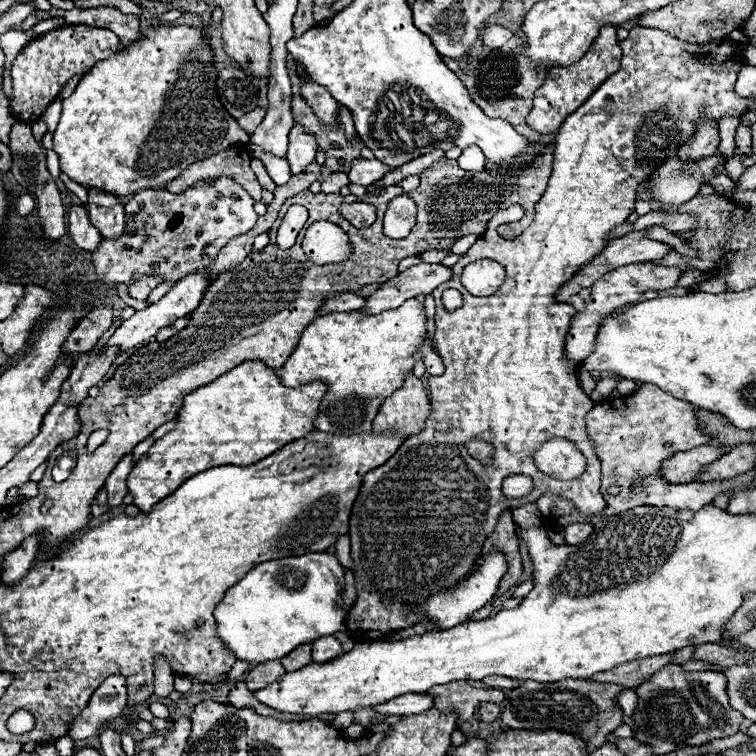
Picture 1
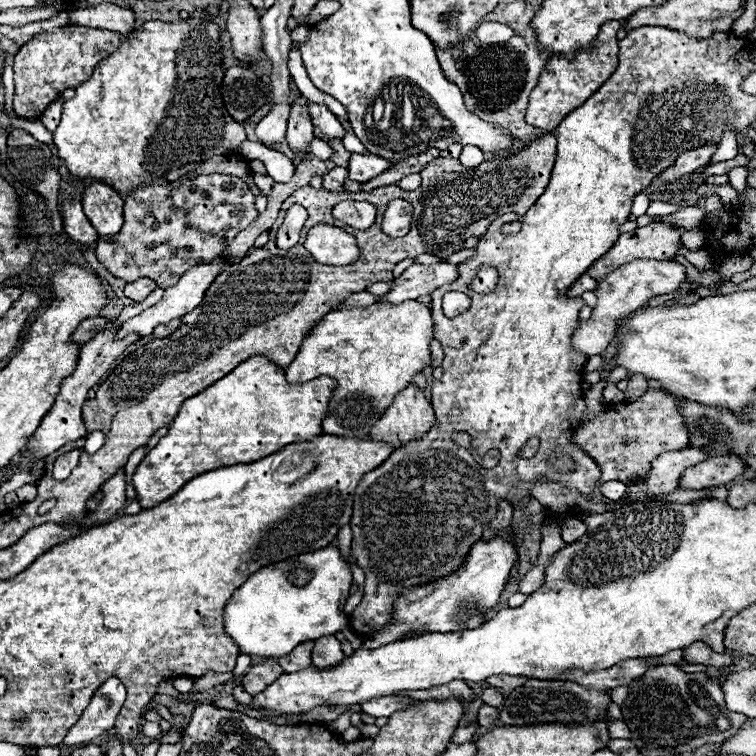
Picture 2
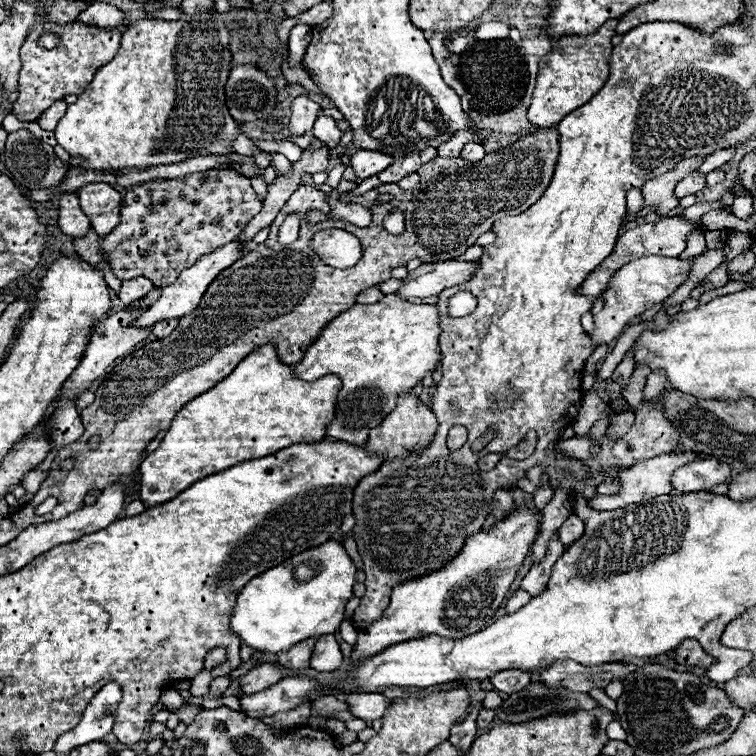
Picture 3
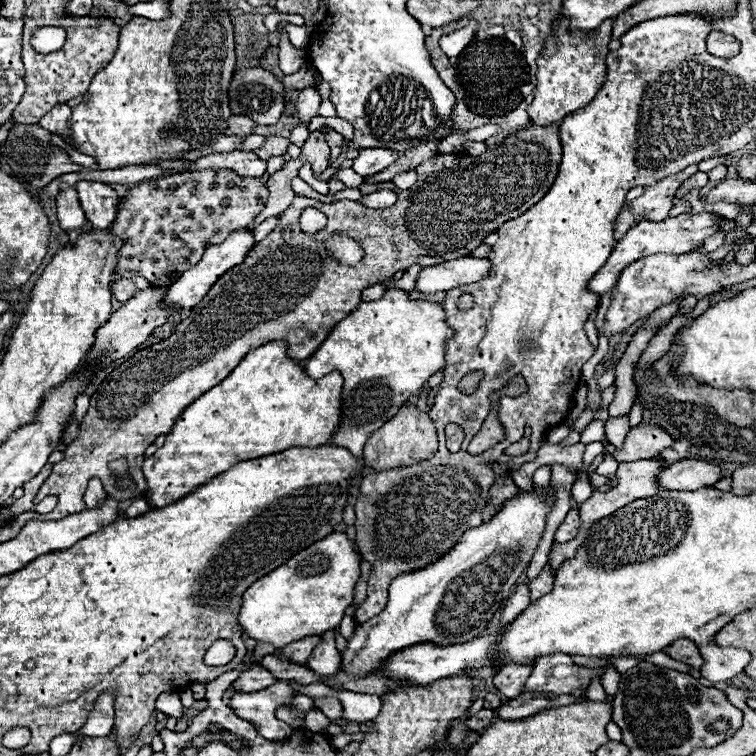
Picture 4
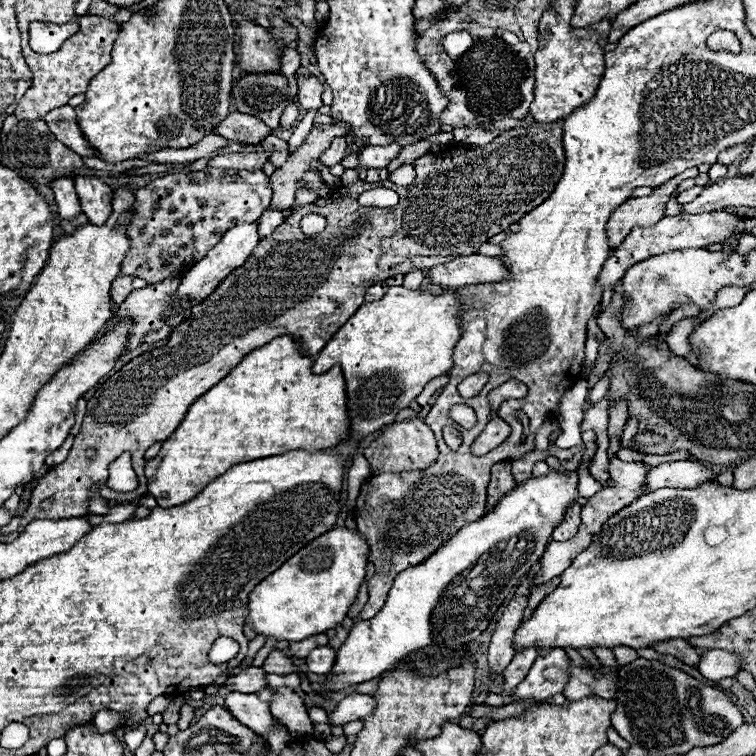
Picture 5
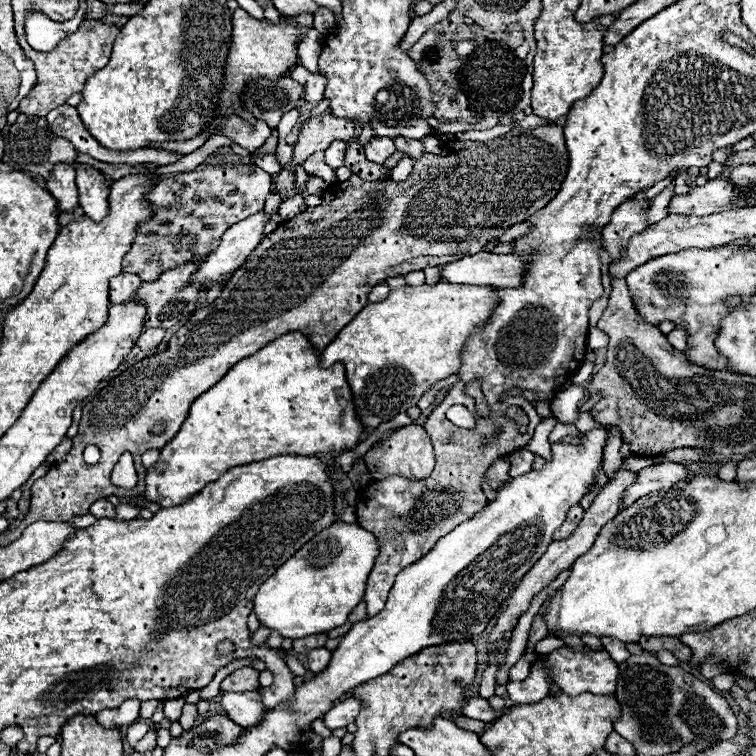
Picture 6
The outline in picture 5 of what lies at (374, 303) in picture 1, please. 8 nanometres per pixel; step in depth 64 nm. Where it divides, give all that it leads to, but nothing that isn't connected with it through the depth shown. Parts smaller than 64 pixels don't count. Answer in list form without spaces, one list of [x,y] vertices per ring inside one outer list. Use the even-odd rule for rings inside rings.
[[[458,256],[448,264],[440,264],[430,270],[430,278],[434,286],[472,286],[472,284],[486,284],[486,282],[500,282],[510,276],[508,266],[500,256]]]

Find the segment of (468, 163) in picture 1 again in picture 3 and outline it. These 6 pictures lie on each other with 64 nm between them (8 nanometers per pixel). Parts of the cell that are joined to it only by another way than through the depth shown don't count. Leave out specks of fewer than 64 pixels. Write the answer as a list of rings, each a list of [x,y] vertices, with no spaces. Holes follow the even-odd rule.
[[[468,142],[464,148],[462,148],[462,154],[460,154],[464,160],[468,162],[478,162],[486,156],[486,150],[484,150],[484,144],[478,144],[478,142]]]

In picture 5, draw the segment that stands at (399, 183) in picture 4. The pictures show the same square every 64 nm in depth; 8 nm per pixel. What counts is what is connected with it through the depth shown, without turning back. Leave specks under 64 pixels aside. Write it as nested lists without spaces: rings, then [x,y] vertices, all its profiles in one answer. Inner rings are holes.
[[[404,164],[390,174],[389,180],[399,186],[406,187],[416,178],[416,172],[413,165]]]

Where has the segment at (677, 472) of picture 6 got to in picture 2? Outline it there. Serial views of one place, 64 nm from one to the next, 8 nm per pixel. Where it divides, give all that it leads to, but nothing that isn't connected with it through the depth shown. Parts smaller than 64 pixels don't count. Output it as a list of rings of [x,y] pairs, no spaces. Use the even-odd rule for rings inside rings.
[[[714,456],[696,466],[690,466],[680,476],[680,488],[702,490],[732,482],[744,470],[744,462],[738,456]]]

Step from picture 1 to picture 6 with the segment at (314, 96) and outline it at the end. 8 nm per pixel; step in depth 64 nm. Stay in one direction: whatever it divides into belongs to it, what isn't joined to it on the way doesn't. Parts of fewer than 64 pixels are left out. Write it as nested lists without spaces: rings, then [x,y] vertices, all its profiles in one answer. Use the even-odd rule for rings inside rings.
[[[332,142],[330,148],[324,152],[326,164],[334,170],[344,166],[344,152],[346,152],[346,142]]]

